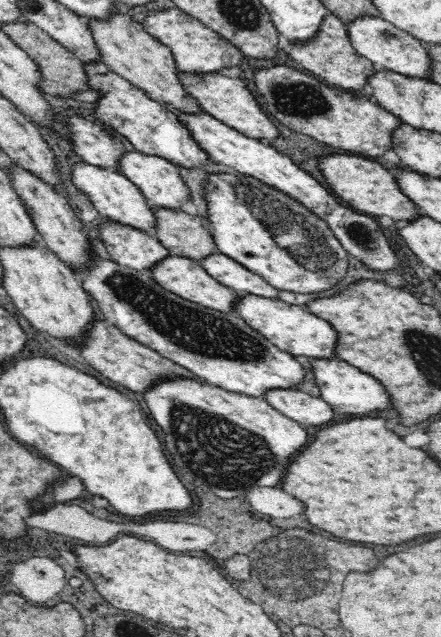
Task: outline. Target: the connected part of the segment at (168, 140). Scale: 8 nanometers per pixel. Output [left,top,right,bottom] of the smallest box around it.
[84,64,229,174]

